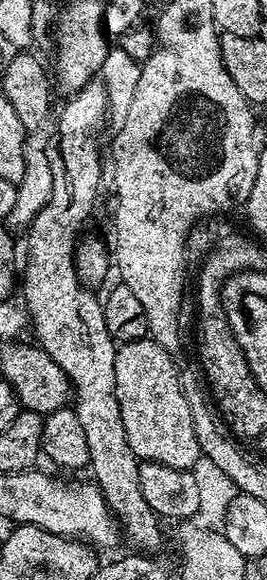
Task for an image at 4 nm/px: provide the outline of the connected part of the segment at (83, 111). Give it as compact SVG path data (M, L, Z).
M92 79L66 100L59 113L59 133L57 129L54 142L57 164L53 171L53 195L25 229L27 258L23 261L23 269L21 261L21 301L33 333L35 329L34 340L71 381L73 411L85 430L85 441L89 443L89 473L92 473L94 484L107 500L122 532L131 536L133 544L143 548L140 550L151 551L159 541L161 521L149 503L145 503L139 474L141 462L133 447L129 447L125 423L121 423L115 378L117 342L109 335L109 327L105 327L102 300L91 294L94 292L80 281L75 270L79 228L94 211L99 184L103 181L103 163L99 159L97 143L99 131L108 116L106 88L101 80Z

